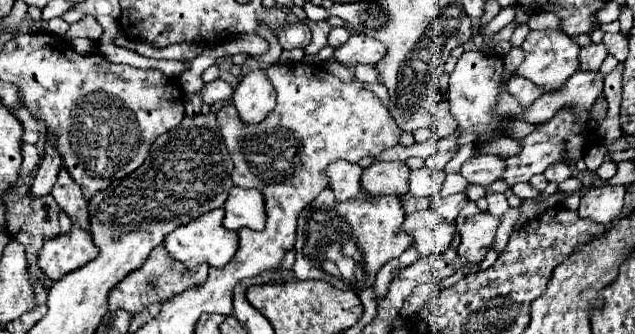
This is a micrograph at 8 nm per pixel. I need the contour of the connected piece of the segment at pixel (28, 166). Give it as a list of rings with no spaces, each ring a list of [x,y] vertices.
[[[22,143],[22,169],[20,169],[20,177],[28,177],[34,173],[34,169],[38,167],[40,157],[36,151],[36,145],[30,143]]]

